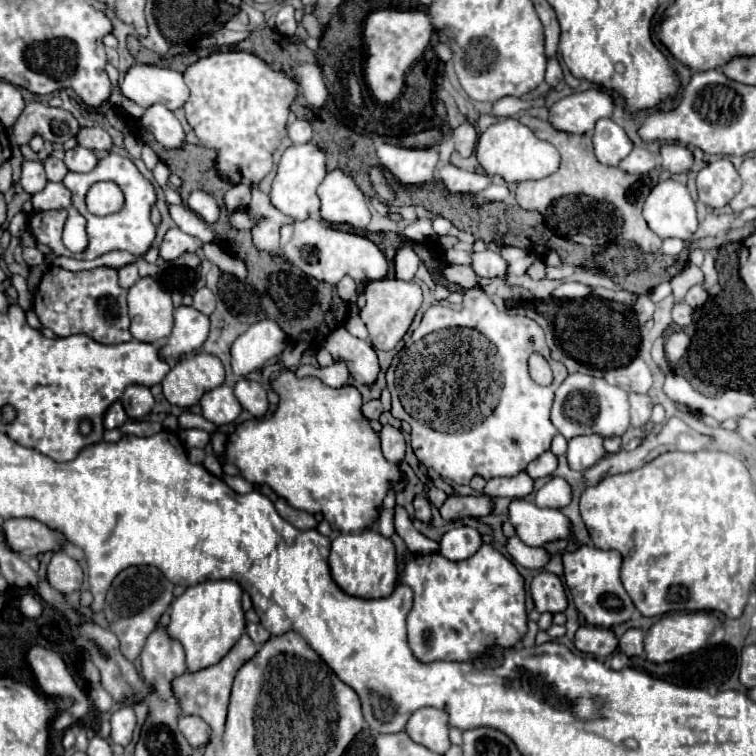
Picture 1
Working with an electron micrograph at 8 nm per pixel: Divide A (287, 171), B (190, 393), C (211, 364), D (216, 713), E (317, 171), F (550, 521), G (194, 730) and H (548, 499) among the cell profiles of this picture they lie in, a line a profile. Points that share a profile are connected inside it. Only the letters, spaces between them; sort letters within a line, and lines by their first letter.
A E
B C
D
F
G
H

